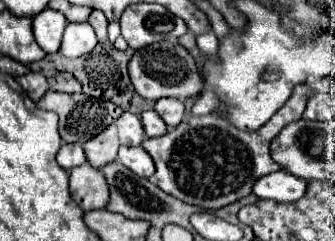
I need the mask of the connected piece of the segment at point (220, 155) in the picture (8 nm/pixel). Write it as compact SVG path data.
M297 84L285 106L263 128L253 132L235 128L225 116L207 114L191 116L191 120L181 122L165 136L147 138L141 146L157 166L157 172L149 180L153 180L153 184L165 194L203 210L217 210L239 202L251 194L253 184L261 176L281 170L281 166L269 156L269 144L287 124L301 120L311 94L313 90L309 84Z

